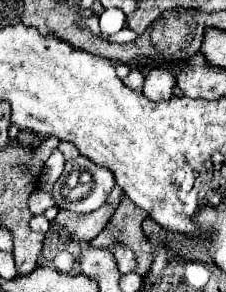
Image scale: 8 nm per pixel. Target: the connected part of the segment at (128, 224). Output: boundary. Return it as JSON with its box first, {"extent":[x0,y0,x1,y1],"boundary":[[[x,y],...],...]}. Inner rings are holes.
{"extent":[107,196,153,276],"boundary":[[[121,196],[121,204],[113,214],[113,220],[107,224],[109,228],[117,230],[117,240],[123,242],[125,246],[129,246],[139,260],[139,268],[137,274],[139,276],[147,276],[153,264],[153,252],[151,252],[151,244],[147,242],[147,238],[141,232],[141,222],[147,218],[147,212],[143,212],[141,208],[137,208],[131,200],[127,200],[127,196]]]}

